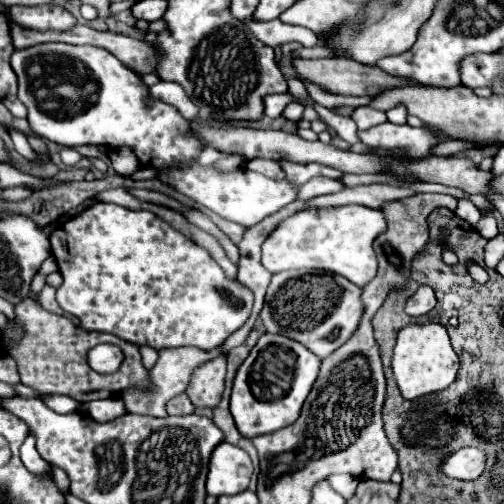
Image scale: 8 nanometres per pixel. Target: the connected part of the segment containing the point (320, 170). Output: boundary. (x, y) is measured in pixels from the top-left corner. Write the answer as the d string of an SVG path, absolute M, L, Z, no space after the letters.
M280 159L278 161L280 167L284 167L284 173L286 173L286 179L292 181L292 185L300 187L304 185L306 181L310 181L312 177L316 175L324 175L324 177L340 177L340 171L338 169L332 169L332 167L324 167L320 163L292 163L292 161L286 161L286 159Z

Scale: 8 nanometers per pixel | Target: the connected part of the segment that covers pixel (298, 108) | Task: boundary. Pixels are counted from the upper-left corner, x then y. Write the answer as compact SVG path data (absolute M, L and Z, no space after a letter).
M292 101L292 103L288 103L288 105L286 105L286 109L282 111L282 115L284 115L286 119L292 119L292 121L300 121L300 117L302 117L302 111L304 111L304 107L302 107L300 103Z

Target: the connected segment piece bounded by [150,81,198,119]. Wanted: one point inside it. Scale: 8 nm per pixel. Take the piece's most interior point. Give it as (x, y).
(166, 91)

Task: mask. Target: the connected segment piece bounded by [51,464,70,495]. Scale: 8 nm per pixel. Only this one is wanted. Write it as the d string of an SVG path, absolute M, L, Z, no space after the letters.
M52 464L51 467L52 467L53 479L60 492L63 495L65 495L67 492L69 492L69 486L70 486L70 481L68 479L68 476L65 473L65 471L60 469L59 467L56 467Z

